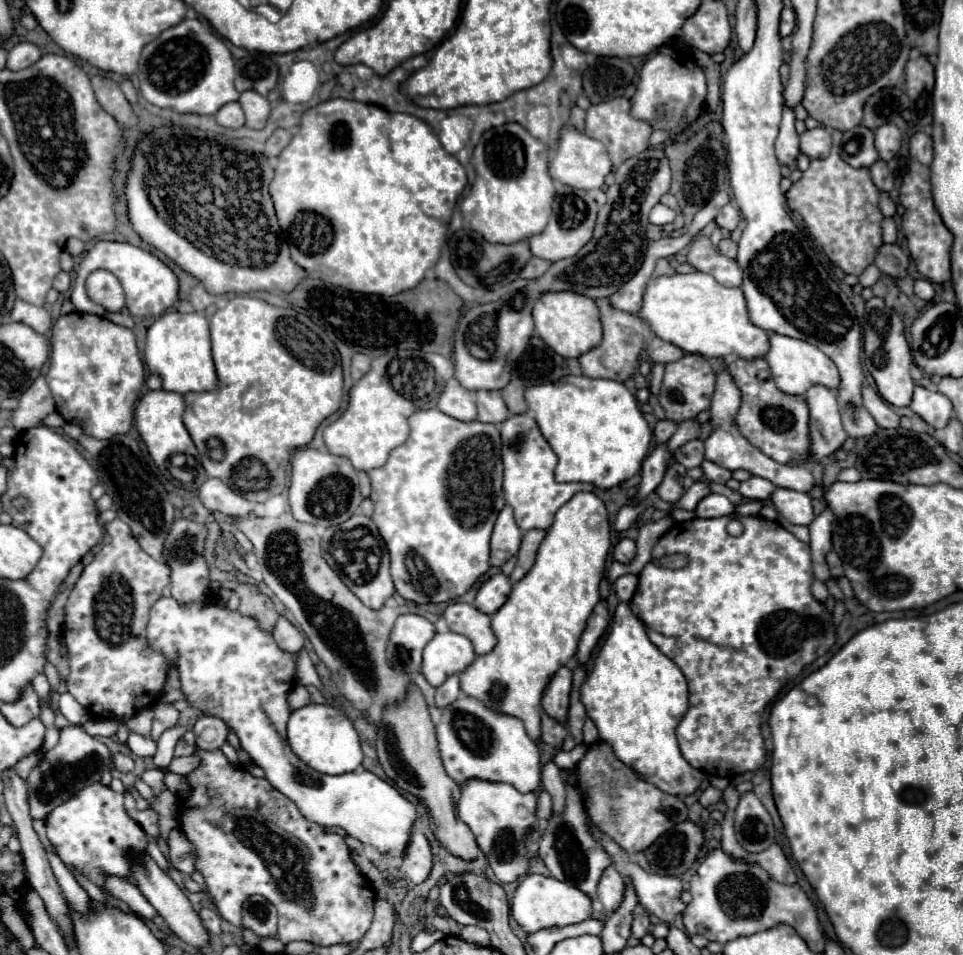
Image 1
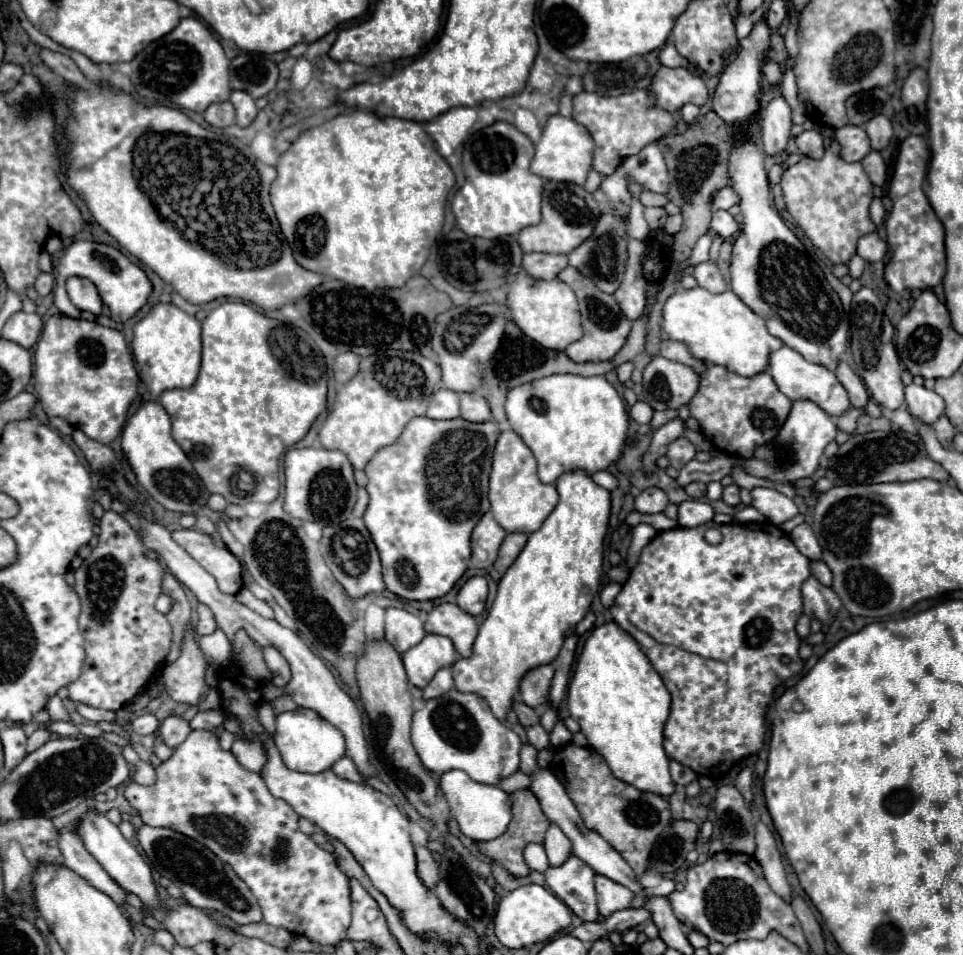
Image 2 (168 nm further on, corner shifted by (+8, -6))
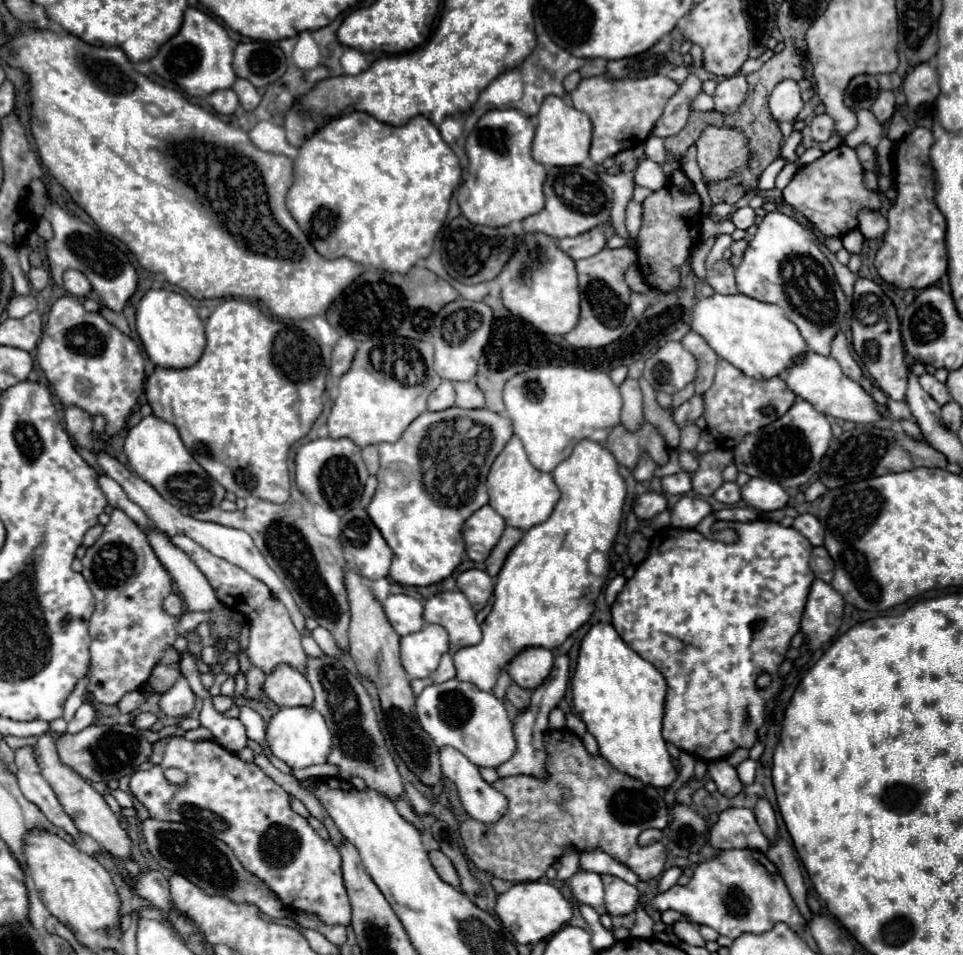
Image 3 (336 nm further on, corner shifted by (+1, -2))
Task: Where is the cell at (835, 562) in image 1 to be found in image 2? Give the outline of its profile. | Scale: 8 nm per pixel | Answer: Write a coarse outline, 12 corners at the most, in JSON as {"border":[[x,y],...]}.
{"border":[[808,524],[790,532],[796,548],[810,560],[822,560],[822,548]]}

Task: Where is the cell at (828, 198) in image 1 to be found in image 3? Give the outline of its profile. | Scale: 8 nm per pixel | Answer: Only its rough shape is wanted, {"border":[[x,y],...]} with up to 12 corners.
{"border":[[841,144],[801,166],[783,200],[823,236],[879,208],[855,150]]}

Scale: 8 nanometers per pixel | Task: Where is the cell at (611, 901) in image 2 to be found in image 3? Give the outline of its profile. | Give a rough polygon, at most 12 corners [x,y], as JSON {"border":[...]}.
{"border":[[603,876],[611,916],[635,910],[639,892],[615,876]]}

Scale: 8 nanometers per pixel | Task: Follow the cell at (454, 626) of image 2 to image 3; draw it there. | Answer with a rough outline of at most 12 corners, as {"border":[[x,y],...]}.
{"border":[[439,592],[423,620],[447,630],[453,648],[481,640],[475,610],[463,592]]}

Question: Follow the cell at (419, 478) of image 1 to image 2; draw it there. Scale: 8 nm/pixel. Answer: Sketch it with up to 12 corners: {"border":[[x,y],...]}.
{"border":[[408,422],[366,464],[384,584],[446,596],[500,428]]}

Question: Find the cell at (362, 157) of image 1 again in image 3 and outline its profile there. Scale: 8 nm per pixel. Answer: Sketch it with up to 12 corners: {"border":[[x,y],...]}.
{"border":[[425,116],[331,120],[287,208],[315,250],[409,272],[461,182]]}

